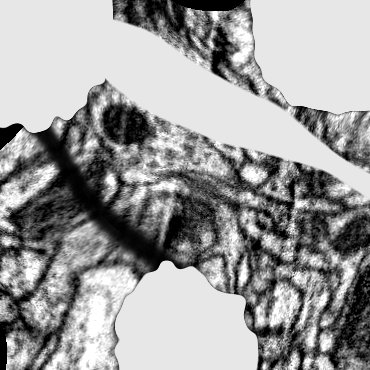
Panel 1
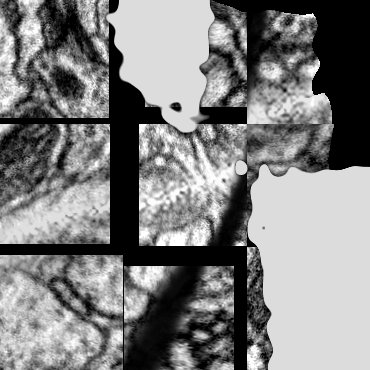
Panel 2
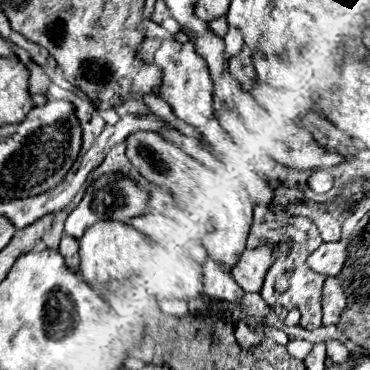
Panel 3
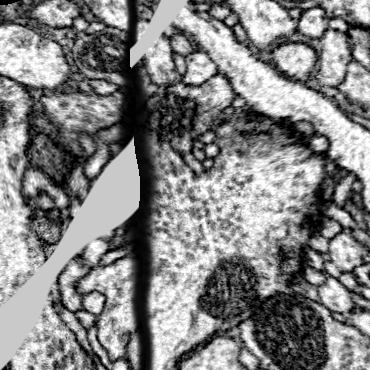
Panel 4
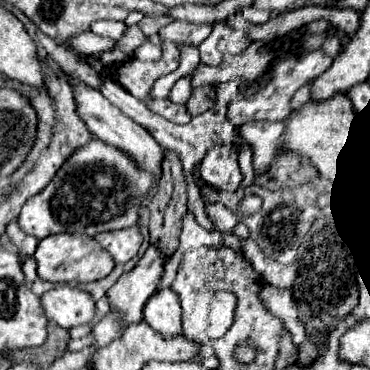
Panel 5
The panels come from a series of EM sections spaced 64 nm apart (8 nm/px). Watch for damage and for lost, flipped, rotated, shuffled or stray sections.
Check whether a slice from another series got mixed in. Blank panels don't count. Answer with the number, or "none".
4

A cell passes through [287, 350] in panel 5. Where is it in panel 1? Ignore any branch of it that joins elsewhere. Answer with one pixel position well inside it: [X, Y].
[325, 341]

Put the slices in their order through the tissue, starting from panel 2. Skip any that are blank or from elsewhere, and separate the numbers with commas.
2, 1, 3, 5

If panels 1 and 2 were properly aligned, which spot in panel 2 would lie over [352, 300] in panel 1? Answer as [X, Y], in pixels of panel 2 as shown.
[254, 275]

